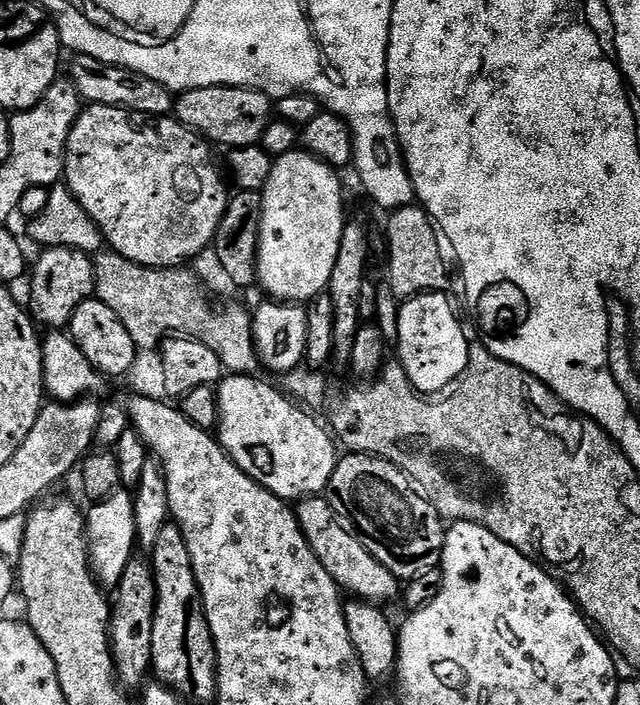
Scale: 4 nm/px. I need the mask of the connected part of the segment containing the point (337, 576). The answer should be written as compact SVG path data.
M327 495L305 496L295 505L294 511L302 534L306 534L306 542L310 542L310 550L314 550L318 562L326 566L326 574L330 574L345 593L353 592L357 601L377 606L387 605L387 600L401 595L401 581L386 570L386 566L382 566L382 562L378 562L378 558L374 558L374 554L370 554L346 526L342 526L342 522L338 522L338 514L334 514L334 506L330 506Z

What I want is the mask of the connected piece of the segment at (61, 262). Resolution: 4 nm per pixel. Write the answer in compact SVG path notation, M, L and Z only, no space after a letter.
M66 247L43 249L39 254L37 260L33 261L28 280L30 314L41 327L44 325L50 330L60 330L67 327L77 306L95 293L95 261L85 252Z

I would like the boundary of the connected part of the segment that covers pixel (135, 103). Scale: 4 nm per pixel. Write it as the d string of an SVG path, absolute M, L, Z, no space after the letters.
M76 54L72 59L72 85L80 91L81 101L88 104L101 104L124 108L128 112L141 112L144 116L164 118L173 111L174 93L162 82L154 82L154 78L146 78L146 74L131 72L117 64L103 64L98 58L90 58L83 54Z

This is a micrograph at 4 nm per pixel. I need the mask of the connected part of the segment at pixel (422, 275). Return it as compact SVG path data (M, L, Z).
M415 203L398 208L388 219L388 277L386 283L398 298L416 296L422 292L447 293L448 268L440 253L442 240L431 216Z

